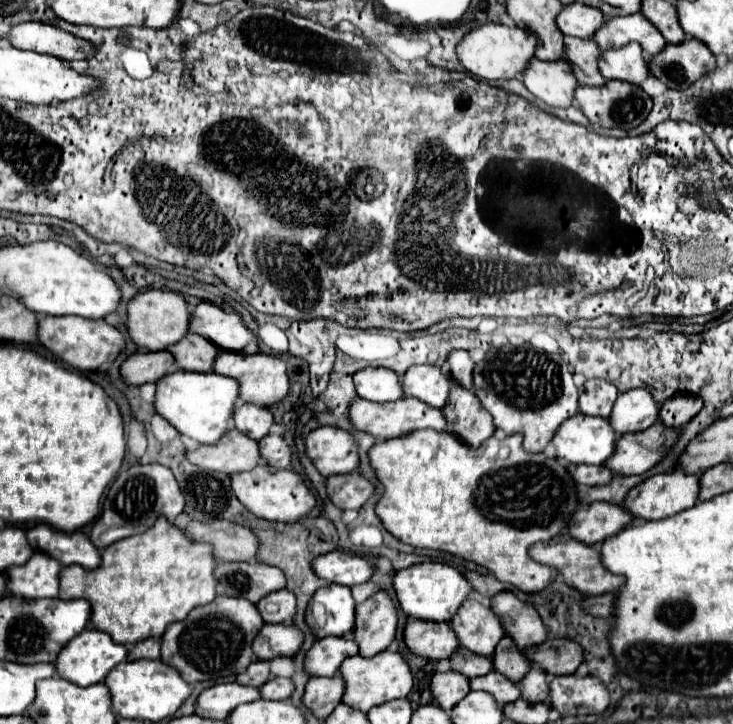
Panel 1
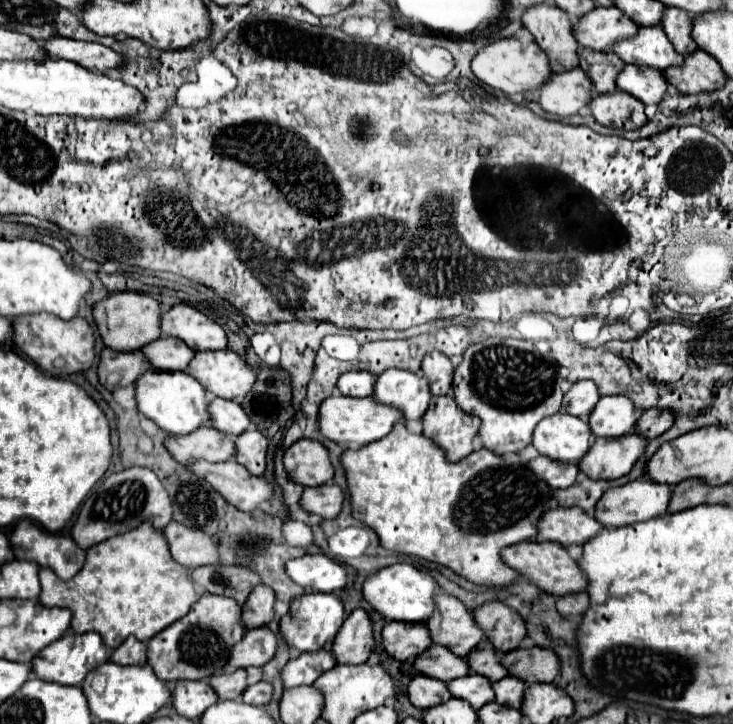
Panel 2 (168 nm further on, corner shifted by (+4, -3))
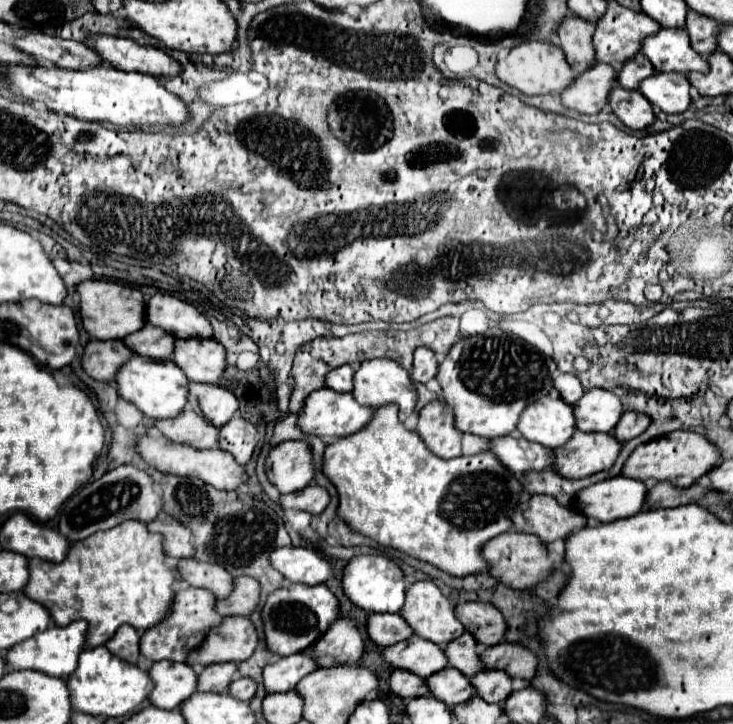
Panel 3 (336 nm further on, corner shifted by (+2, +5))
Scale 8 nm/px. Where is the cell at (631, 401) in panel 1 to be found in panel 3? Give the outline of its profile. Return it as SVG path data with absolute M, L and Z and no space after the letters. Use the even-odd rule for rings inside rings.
M602 388L588 390L572 410L576 426L582 432L610 432L624 412L620 398Z

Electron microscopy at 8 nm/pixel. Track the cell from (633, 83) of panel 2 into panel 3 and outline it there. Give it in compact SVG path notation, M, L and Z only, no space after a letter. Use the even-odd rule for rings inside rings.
M658 72L642 80L640 92L666 114L682 114L692 102L688 78L678 72Z

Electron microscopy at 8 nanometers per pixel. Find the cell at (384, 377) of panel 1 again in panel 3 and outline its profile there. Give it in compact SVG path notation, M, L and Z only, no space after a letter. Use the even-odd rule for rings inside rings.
M340 366L330 370L326 374L326 388L334 392L352 392L352 376L354 376L354 366Z

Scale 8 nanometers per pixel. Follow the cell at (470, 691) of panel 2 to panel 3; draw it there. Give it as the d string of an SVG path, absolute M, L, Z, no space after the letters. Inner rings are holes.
M454 668L440 670L438 674L430 674L430 678L424 682L430 694L446 702L448 706L456 706L460 702L466 702L466 698L474 696L474 686L470 684L470 680Z

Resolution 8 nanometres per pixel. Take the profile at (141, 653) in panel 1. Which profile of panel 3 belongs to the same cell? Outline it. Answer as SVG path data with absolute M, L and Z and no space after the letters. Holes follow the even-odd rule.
M128 624L120 626L114 638L106 642L106 648L126 662L136 662L140 656L140 634Z

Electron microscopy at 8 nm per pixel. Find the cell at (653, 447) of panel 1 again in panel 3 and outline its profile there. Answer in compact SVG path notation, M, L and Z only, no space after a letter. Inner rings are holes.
M580 432L560 446L552 450L554 454L554 472L566 478L586 478L600 470L608 470L620 452L622 444L612 434L598 432Z

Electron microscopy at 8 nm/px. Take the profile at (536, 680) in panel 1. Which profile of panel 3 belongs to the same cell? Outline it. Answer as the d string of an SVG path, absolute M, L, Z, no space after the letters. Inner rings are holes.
M482 670L470 680L476 688L476 694L490 704L504 702L512 692L512 678L502 670Z

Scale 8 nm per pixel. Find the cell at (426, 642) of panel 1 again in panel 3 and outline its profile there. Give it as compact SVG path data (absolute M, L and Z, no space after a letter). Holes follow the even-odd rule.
M370 614L366 620L366 632L378 646L392 646L412 636L412 628L400 614Z

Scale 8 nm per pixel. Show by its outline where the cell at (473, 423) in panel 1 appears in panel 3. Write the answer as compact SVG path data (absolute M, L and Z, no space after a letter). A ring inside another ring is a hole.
M434 400L420 410L416 432L426 448L432 450L432 454L438 458L450 460L462 454L462 432L454 428L454 414L444 400Z

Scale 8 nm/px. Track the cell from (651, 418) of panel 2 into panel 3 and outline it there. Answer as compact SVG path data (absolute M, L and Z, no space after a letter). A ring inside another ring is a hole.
M624 412L622 422L618 422L618 426L614 428L614 438L618 438L620 442L628 442L630 438L642 434L648 428L648 424L650 424L648 416L636 412Z

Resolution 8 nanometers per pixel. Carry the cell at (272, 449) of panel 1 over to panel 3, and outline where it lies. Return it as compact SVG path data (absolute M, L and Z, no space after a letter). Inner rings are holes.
M232 418L220 428L220 448L244 466L256 448L256 426L244 418Z

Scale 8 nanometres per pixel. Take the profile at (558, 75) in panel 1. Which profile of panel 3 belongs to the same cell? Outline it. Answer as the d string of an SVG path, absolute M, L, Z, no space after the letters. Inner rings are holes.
M596 62L562 92L562 104L582 114L598 114L608 104L608 96L616 84L616 78L618 70L614 66Z

